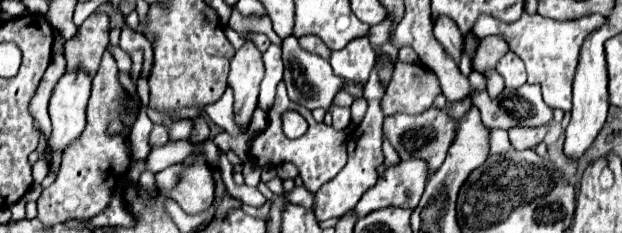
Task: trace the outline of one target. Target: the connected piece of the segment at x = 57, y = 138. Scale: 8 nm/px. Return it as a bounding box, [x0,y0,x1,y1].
[42,72,92,160]

